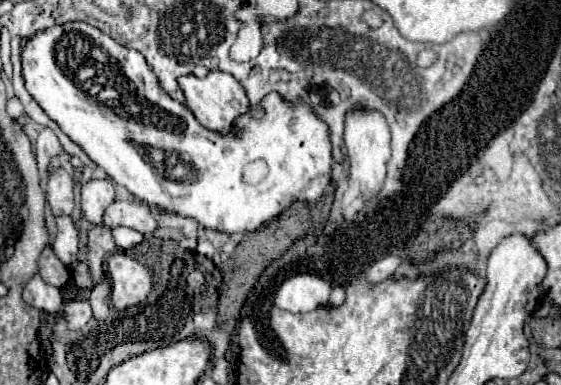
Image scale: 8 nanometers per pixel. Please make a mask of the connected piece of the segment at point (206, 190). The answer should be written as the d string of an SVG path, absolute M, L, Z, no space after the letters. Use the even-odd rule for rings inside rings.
M67 22L31 36L21 52L21 60L27 92L97 166L139 200L181 216L191 216L205 228L225 234L263 230L293 202L319 202L331 182L333 146L327 124L311 110L311 106L299 100L285 102L283 96L271 92L261 102L263 118L255 118L249 110L235 120L233 132L219 134L207 130L185 104L171 100L161 90L153 70L137 50L121 46L111 36L85 22ZM93 82L101 88L117 90L119 98L99 102L97 96L89 96L87 90ZM157 150L163 158L153 158Z

